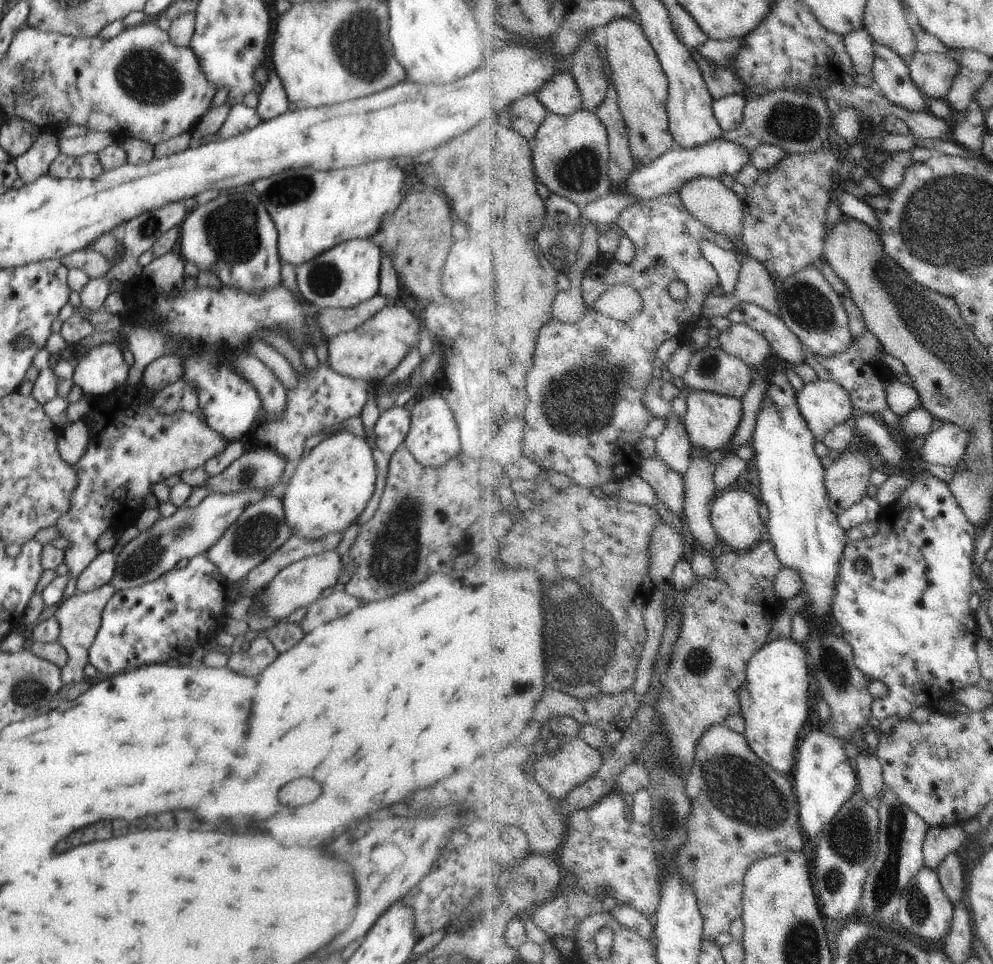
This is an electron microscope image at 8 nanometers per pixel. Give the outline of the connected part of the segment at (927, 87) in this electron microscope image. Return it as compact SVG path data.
M953 50L944 53L918 51L910 68L916 84L928 99L944 99L960 70L960 64L954 58Z

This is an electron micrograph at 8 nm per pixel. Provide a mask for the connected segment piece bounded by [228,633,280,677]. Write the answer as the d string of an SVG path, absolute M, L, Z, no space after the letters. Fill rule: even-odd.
M264 633L256 634L245 646L244 652L238 652L229 658L228 667L232 667L240 674L257 677L278 656L280 652L274 648L268 637Z

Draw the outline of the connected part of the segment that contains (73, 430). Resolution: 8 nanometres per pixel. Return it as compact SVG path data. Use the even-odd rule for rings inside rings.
M85 419L70 423L66 428L60 429L58 439L58 452L68 464L76 464L84 458L88 446L88 426Z

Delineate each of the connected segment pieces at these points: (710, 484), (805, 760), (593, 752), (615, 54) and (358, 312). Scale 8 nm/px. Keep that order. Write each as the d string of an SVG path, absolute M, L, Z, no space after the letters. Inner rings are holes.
M692 455L686 478L685 517L701 550L716 550L722 540L712 520L714 499L719 495L715 482L717 464L704 456Z
M816 728L801 745L800 764L797 764L797 771L792 776L799 796L801 822L812 838L820 836L826 826L839 815L844 805L861 789L858 770L856 773L852 768L850 758L844 750L846 743L852 739L840 738L834 732Z
M581 736L562 745L561 749L554 755L550 754L539 759L526 759L525 764L532 769L537 782L544 787L546 792L550 792L556 798L566 798L568 794L572 794L572 790L576 790L578 786L586 784L588 780L594 777L596 772L600 772L604 768L605 756L595 746L588 744Z
M628 16L616 18L606 28L605 49L613 73L613 82L619 92L622 112L630 129L634 160L638 167L644 168L677 147L669 112L671 80L659 52L654 48L647 32L644 32L643 25Z
M376 294L370 300L366 300L350 308L319 308L318 326L324 334L324 339L336 336L343 332L350 332L370 320L374 314L389 304L389 298Z

